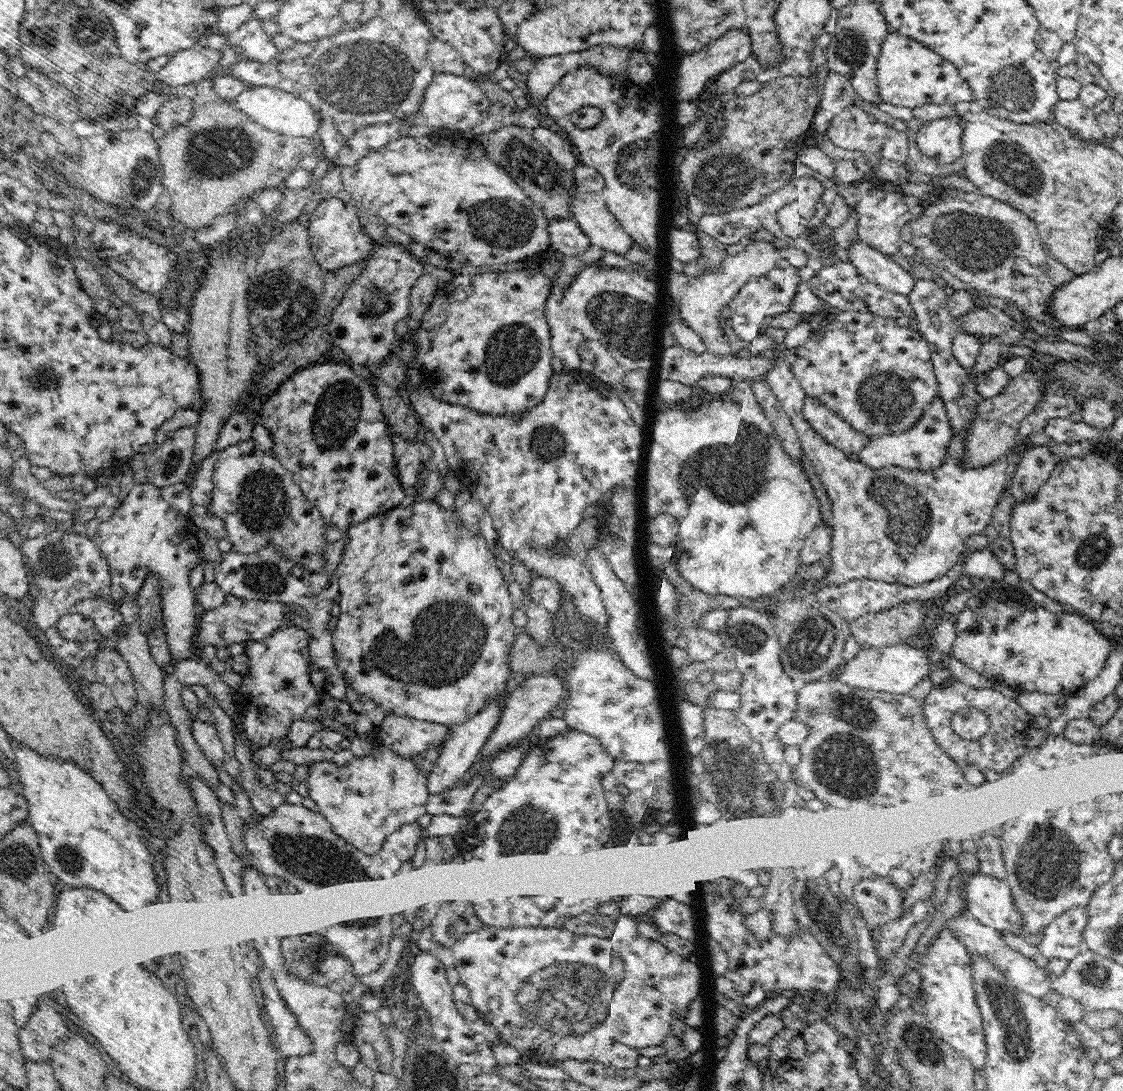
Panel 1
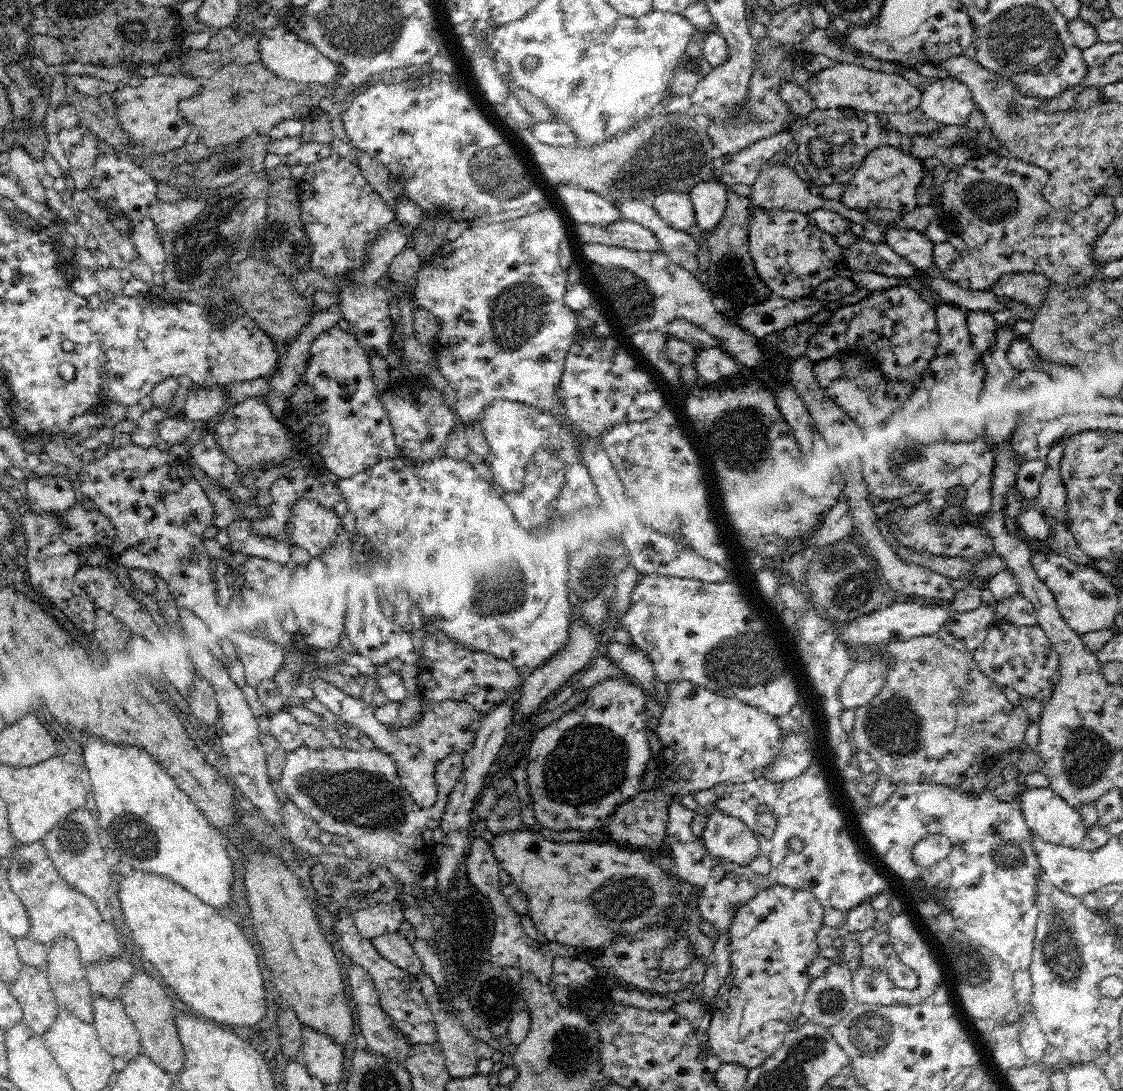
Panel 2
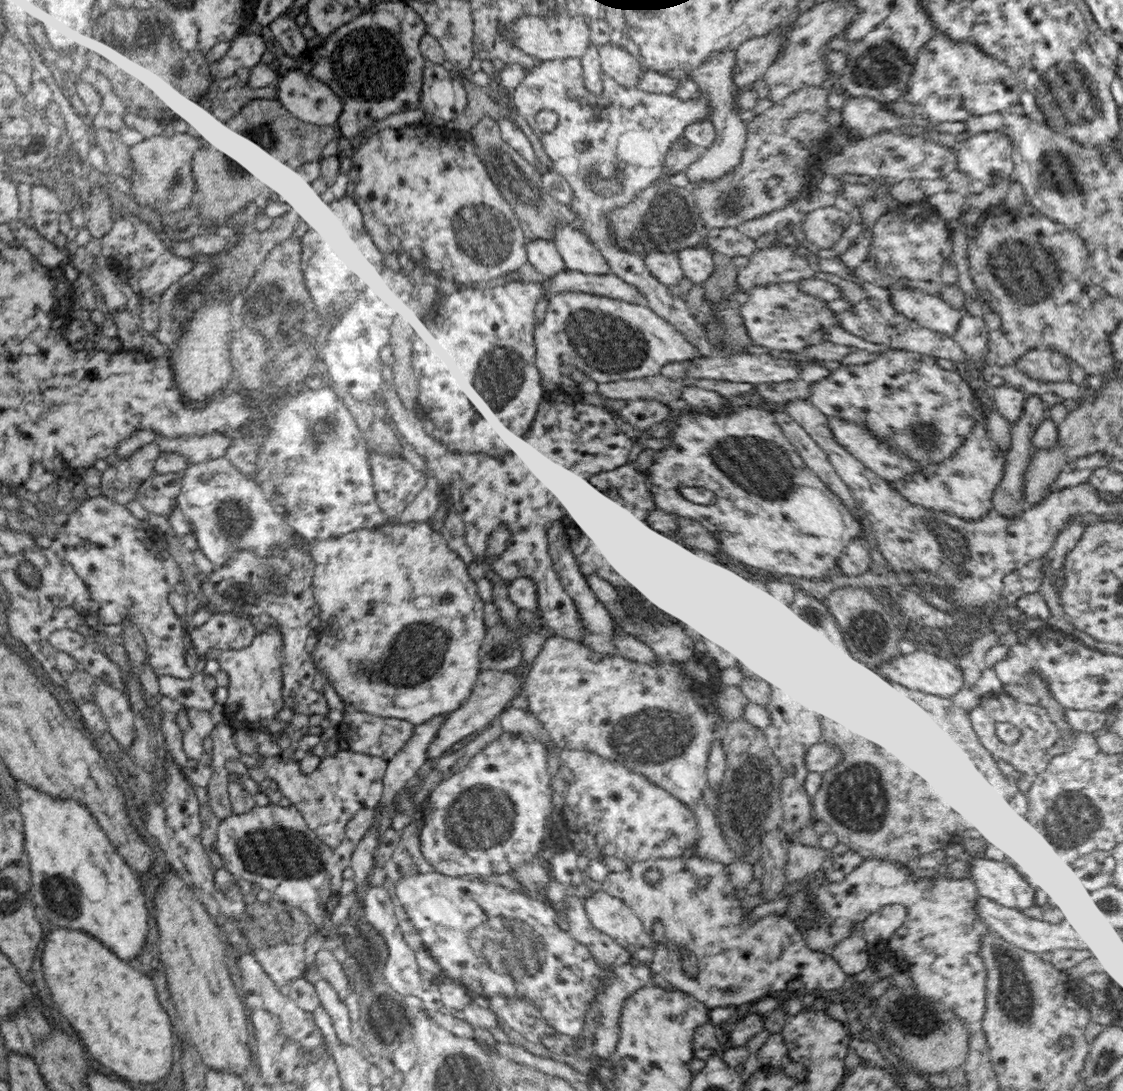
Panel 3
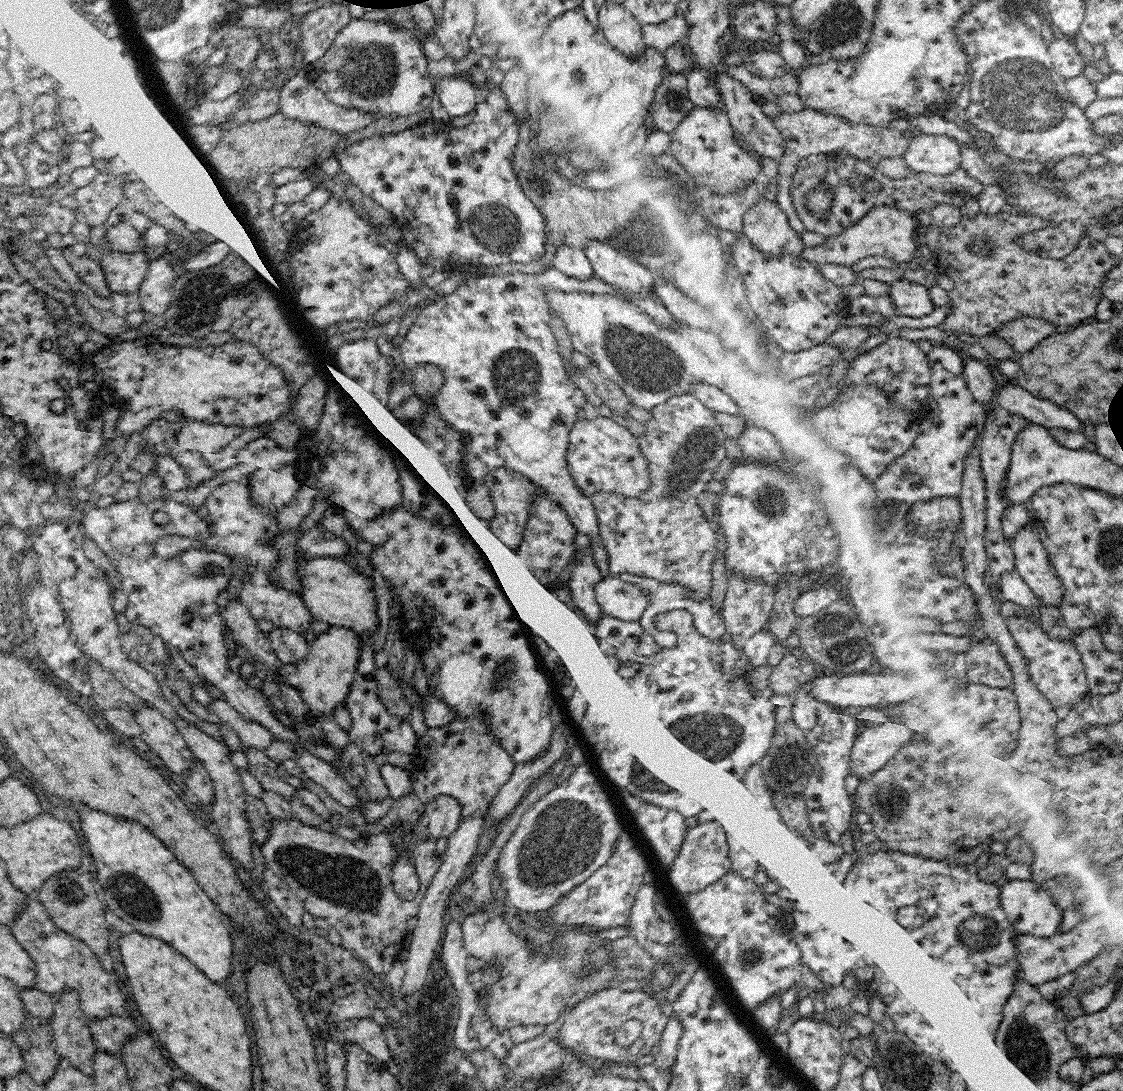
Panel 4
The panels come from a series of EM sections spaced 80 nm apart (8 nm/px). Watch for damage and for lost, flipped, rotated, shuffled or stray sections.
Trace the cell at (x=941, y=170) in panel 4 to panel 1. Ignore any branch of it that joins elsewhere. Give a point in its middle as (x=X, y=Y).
(x=940, y=140)

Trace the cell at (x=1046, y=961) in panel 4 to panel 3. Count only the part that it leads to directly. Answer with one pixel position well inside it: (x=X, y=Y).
(x=1108, y=910)

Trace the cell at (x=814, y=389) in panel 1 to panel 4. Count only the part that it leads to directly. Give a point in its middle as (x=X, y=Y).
(x=898, y=364)

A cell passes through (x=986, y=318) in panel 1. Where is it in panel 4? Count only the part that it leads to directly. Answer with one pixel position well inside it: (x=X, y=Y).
(x=1024, y=333)

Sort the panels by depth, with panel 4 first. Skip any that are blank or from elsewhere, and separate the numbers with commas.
4, 2, 3, 1

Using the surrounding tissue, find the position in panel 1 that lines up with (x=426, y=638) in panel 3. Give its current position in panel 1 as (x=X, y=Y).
(x=458, y=629)

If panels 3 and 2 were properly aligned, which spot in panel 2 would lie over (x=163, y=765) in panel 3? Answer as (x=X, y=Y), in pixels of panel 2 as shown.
(x=222, y=701)

